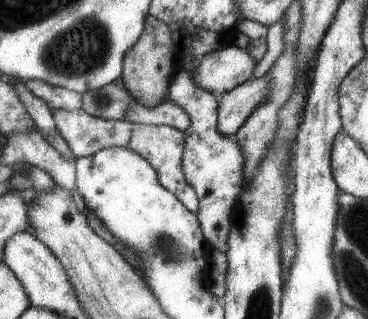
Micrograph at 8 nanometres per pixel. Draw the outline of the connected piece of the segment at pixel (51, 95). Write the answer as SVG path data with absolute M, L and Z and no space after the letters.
M32 79L32 81L26 81L26 89L40 97L42 101L48 103L48 107L53 111L54 109L64 109L64 111L74 111L82 108L83 95L63 89L62 87L56 87L56 85L50 85L44 81L38 79Z

